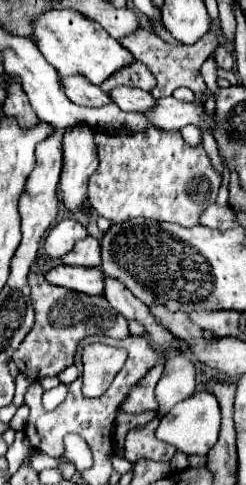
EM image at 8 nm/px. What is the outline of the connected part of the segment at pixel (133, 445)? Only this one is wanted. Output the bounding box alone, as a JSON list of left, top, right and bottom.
[124,417,176,463]

